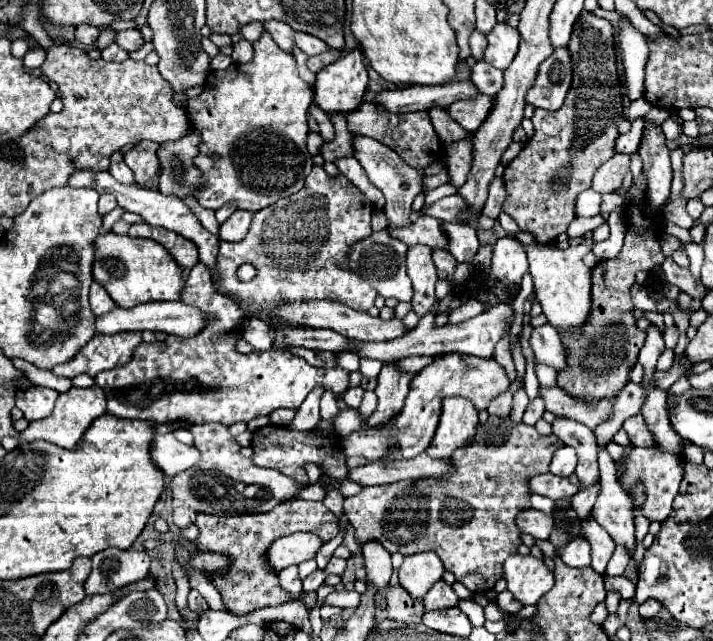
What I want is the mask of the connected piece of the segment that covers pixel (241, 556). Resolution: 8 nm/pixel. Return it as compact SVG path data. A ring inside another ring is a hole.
M289 500L275 506L271 512L255 514L255 516L203 516L197 514L199 538L193 542L199 552L219 550L227 552L233 560L233 568L227 578L213 580L217 590L223 596L225 608L233 614L247 614L265 606L279 606L289 600L289 592L279 586L277 574L265 562L265 552L271 540L295 534L295 532L311 532L317 534L325 543L338 532L337 516L327 510L323 502L305 502L305 500Z

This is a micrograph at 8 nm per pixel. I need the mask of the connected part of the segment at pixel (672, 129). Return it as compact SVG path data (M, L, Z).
M673 114L661 124L661 130L667 136L667 140L677 140L683 134L683 126L673 118Z

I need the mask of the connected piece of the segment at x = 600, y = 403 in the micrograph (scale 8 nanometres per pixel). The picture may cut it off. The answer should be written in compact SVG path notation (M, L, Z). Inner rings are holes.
M539 388L539 394L545 400L545 408L555 416L573 418L591 430L611 418L615 400L613 398L599 398L599 400L585 400L567 394L563 388Z

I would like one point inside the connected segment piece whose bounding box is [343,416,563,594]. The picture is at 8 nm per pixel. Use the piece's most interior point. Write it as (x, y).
(469, 519)

